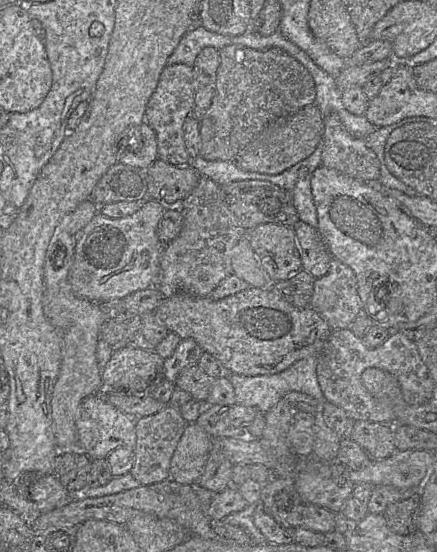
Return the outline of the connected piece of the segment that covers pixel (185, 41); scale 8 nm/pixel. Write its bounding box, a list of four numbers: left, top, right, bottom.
[166,23,232,67]

